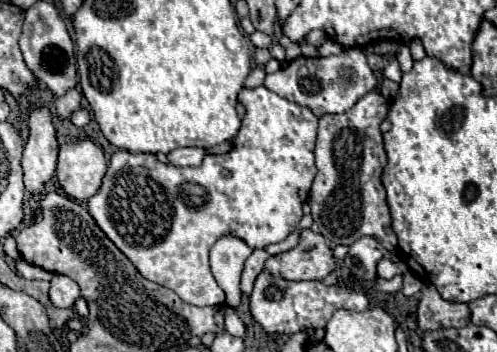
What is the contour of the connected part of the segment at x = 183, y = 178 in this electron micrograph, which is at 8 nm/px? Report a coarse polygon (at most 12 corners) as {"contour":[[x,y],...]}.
{"contour":[[242,89],[230,153],[116,151],[88,199],[148,281],[226,299],[208,251],[298,229],[318,119]]}

